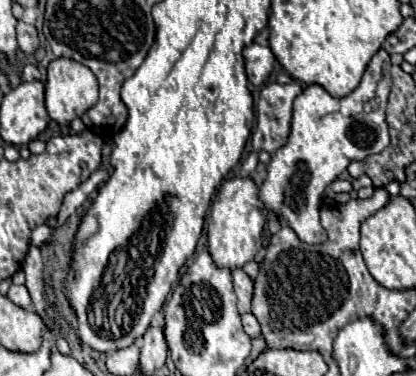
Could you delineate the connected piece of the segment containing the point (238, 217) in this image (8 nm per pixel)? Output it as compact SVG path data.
M234 176L226 180L220 186L208 216L208 250L214 262L218 266L226 266L232 270L254 260L254 254L262 246L264 222L266 222L266 206L262 206L262 200L258 198L256 182L250 176L246 178Z

